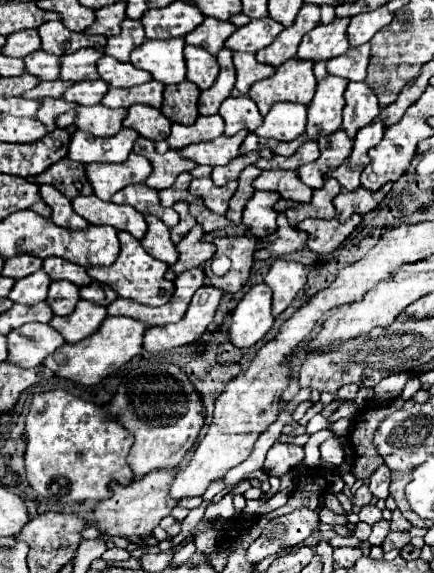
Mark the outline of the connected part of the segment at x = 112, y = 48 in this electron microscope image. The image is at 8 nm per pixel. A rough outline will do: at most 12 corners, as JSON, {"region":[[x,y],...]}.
{"region":[[124,20],[108,38],[104,54],[130,62],[130,52],[146,40],[140,20]]}

